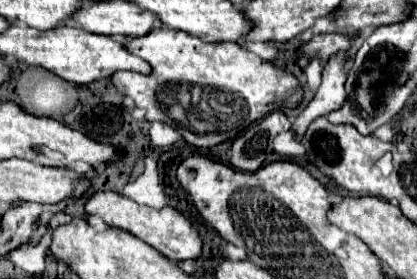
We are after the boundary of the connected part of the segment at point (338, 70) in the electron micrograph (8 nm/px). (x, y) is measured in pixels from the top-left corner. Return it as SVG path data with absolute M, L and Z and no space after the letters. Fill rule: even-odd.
M336 54L336 58L330 58L330 62L326 64L326 68L322 70L322 84L318 88L318 92L314 94L314 98L308 102L308 106L300 112L300 116L296 118L292 130L296 136L304 134L304 130L308 128L308 124L312 122L312 118L318 118L320 114L328 114L332 110L336 110L336 106L340 106L340 102L344 102L344 62L346 62L348 54Z

